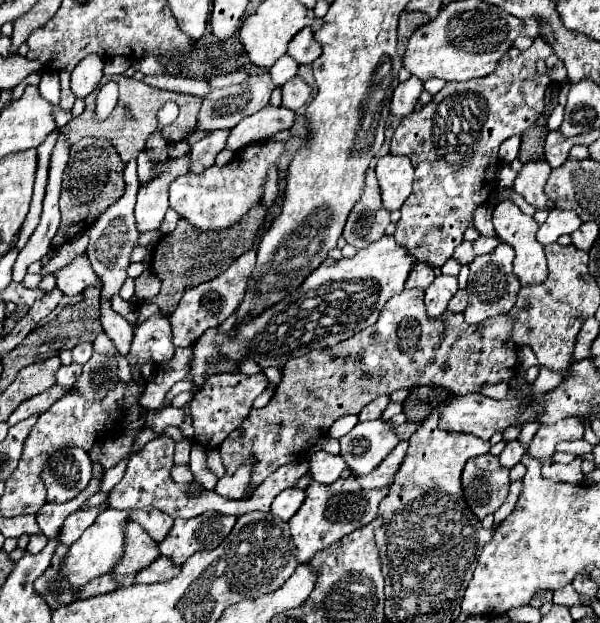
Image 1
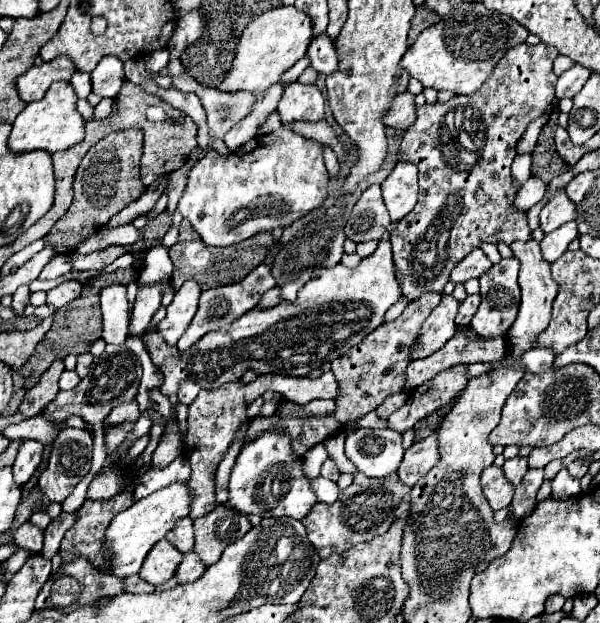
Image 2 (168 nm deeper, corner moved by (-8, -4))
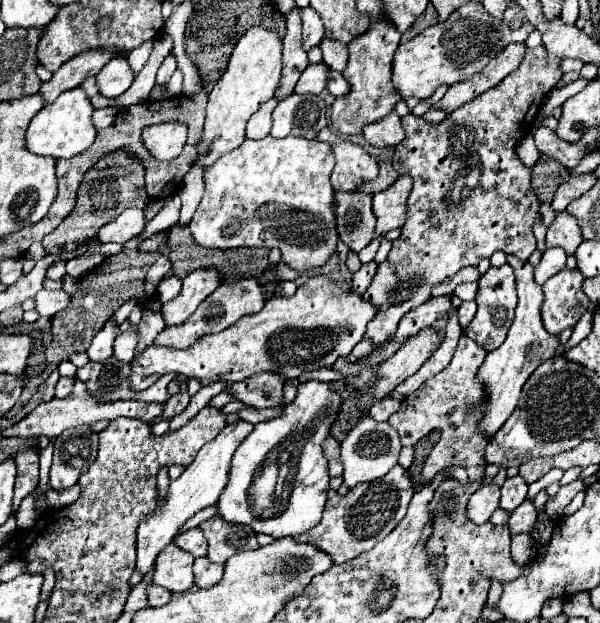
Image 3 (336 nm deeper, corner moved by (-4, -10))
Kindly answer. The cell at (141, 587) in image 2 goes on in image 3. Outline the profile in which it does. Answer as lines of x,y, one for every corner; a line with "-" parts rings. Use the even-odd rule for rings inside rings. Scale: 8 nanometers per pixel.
147,585
147,603
149,603
149,607
165,605
169,599
171,599
171,593
167,593
163,587

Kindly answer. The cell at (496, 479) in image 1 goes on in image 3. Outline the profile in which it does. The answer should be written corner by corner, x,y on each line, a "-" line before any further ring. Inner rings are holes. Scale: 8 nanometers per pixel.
487,483
481,489
477,489
467,503
469,519
477,525
489,521
491,513
499,507
499,495
501,495
501,487
497,487
495,483

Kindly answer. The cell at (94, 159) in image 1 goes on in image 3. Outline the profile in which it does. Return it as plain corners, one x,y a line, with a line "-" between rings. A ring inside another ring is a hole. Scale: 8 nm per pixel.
117,149
117,151
103,155
87,171
87,175
83,175
83,181
77,191
75,209
61,221
61,225
55,231
51,231
49,235
43,237
43,247
45,247
47,255
59,257
59,255
71,253
79,243
95,237
97,231
105,223
109,223
111,219
121,215
127,207
145,209
149,205
149,197
145,191
145,171
141,175
141,169
143,169
141,159
135,159
135,155
131,155
125,149

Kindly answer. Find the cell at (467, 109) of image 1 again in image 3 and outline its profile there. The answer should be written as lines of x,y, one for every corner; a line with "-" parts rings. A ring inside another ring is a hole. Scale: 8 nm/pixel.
539,45
539,47
535,47
535,49
527,47
525,57
523,57
523,61
519,63
519,67
517,67
515,71
511,71
497,87
493,87
493,89
481,93
479,97
467,101
465,105
457,107
455,111
451,111
451,115
447,113
447,117
445,117
441,123
431,125
431,123
427,123
423,117
417,117
417,115
413,115
413,113
409,113
407,117
403,117
405,139
395,147
393,167
395,167
395,171
397,171
399,175
411,175
411,177
413,177
413,189
411,189
411,195
409,195
407,223
403,225
401,235
393,241
393,247
391,247
391,251
389,251
389,257
379,265
379,269
377,269
377,273
375,273
373,281
371,281
371,285
369,285
367,291
365,291
365,299
371,301
371,303
375,303
375,305
379,307
375,319
367,325
367,335
365,335
365,337
369,337
369,339
373,341
373,345
381,345
385,339
389,339
389,337
395,333
395,327
397,327
399,319
401,319
407,311
411,311
411,309
415,309
417,305
429,301
429,299
431,299
431,289
437,287
439,283
443,283
445,279
449,279
451,275
455,275
459,269
463,269
463,267
467,267
467,265
473,265
473,267
475,267
481,259
491,257
495,251
513,253
513,255
517,255
519,259
527,259
527,257
535,251
535,237
533,237
533,233
531,233
531,225
533,225
533,221
539,217
539,199
535,197
535,193
533,193
533,189
531,189
531,183
529,183
531,169
527,169
527,167
517,159
515,149
517,149
517,145
523,141
523,137
531,133
531,129
533,129
533,119
535,119
537,111
541,109
545,97
547,97
549,91
559,83
561,77
563,77
563,73
559,71
559,59
555,59
553,55
549,55
547,49
545,49
543,45

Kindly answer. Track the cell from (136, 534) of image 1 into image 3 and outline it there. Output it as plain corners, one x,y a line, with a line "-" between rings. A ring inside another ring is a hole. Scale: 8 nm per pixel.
167,545
155,559
155,571
153,571
153,583
159,587
165,587
167,591
185,591
191,589
193,583
193,561
195,557
187,551
179,549
177,545

